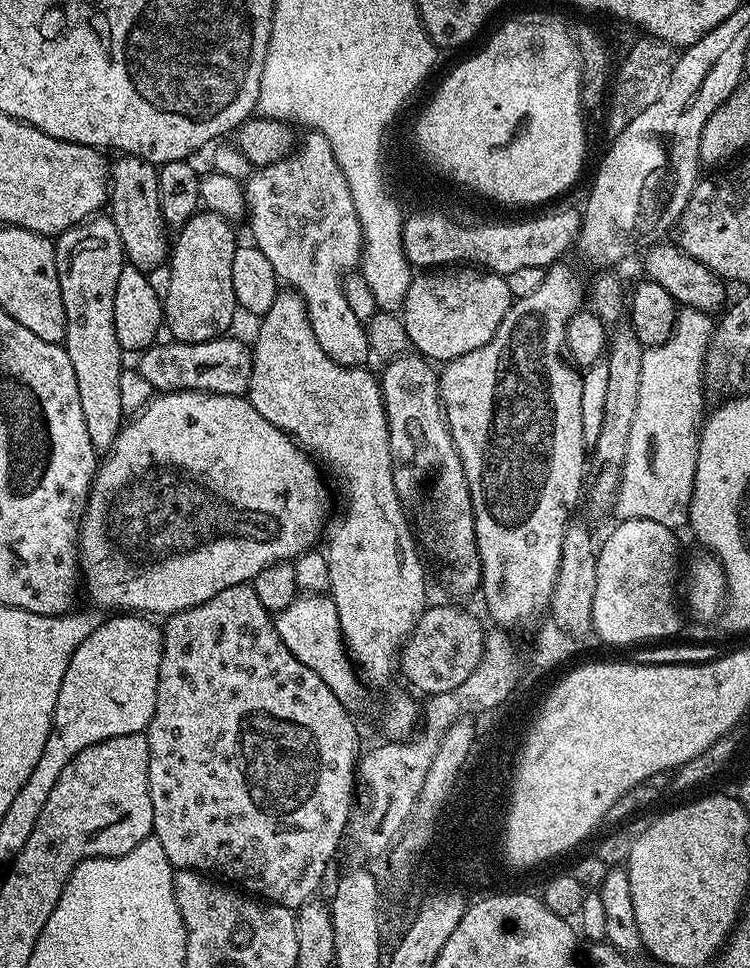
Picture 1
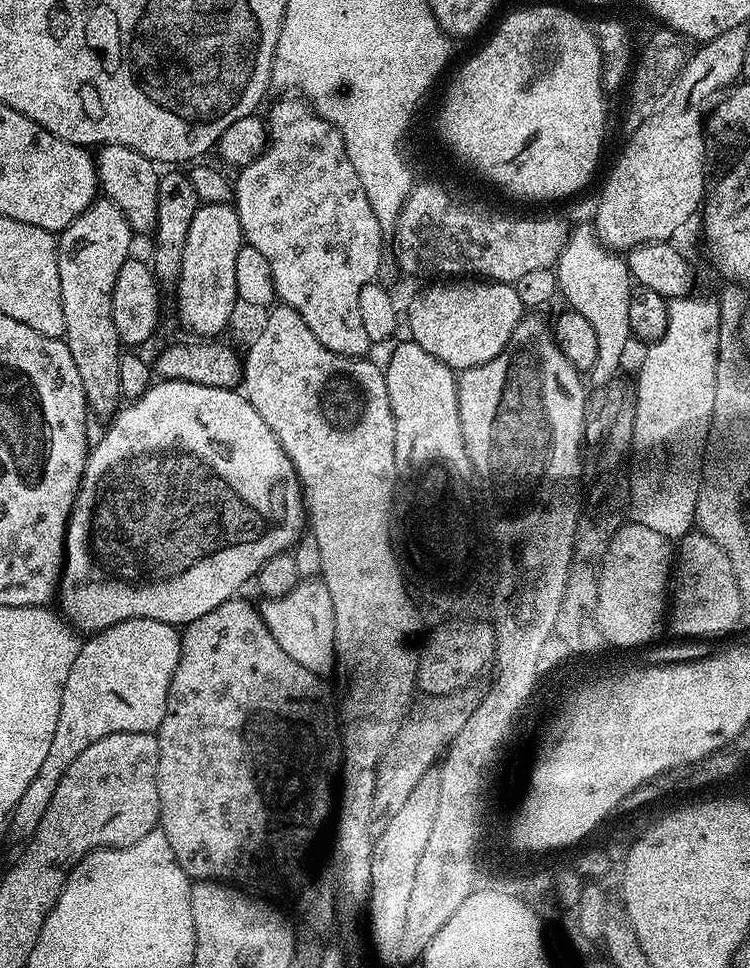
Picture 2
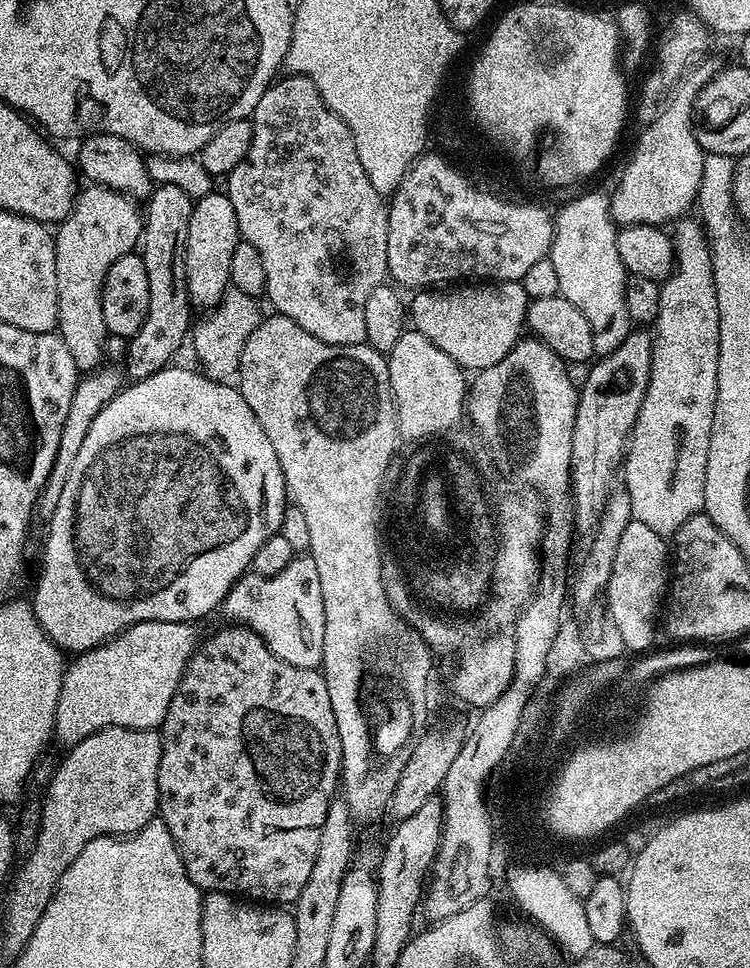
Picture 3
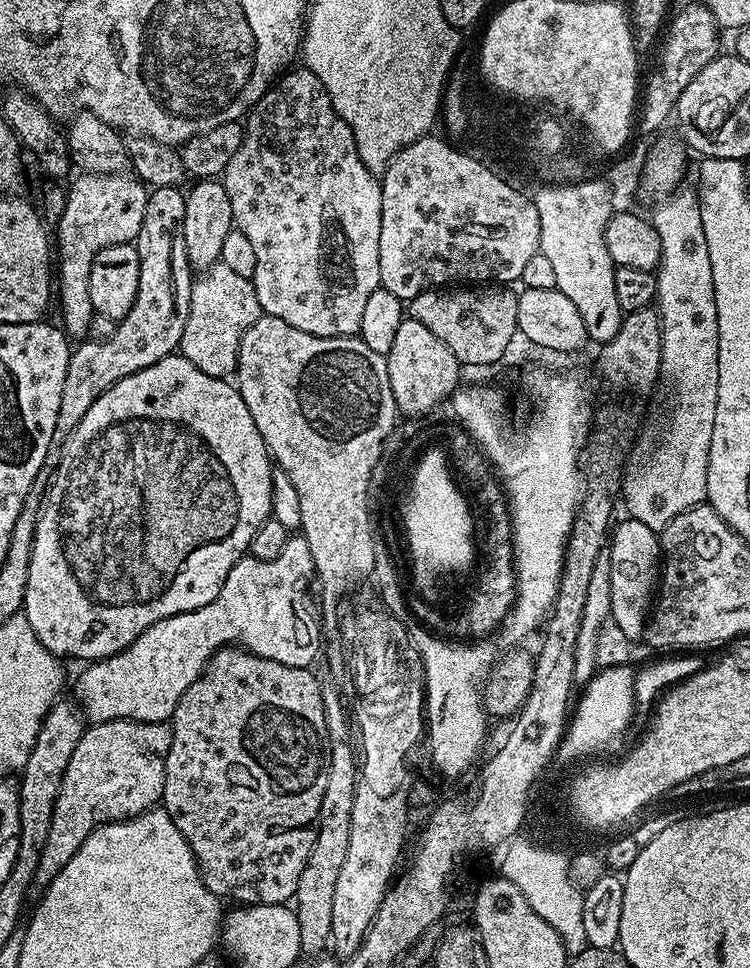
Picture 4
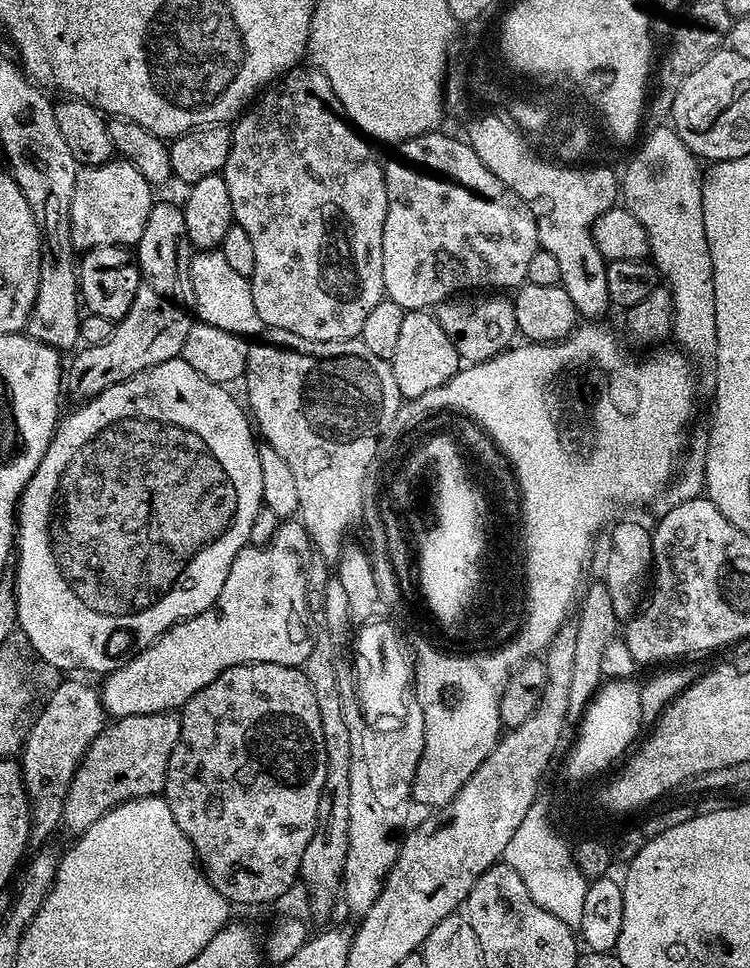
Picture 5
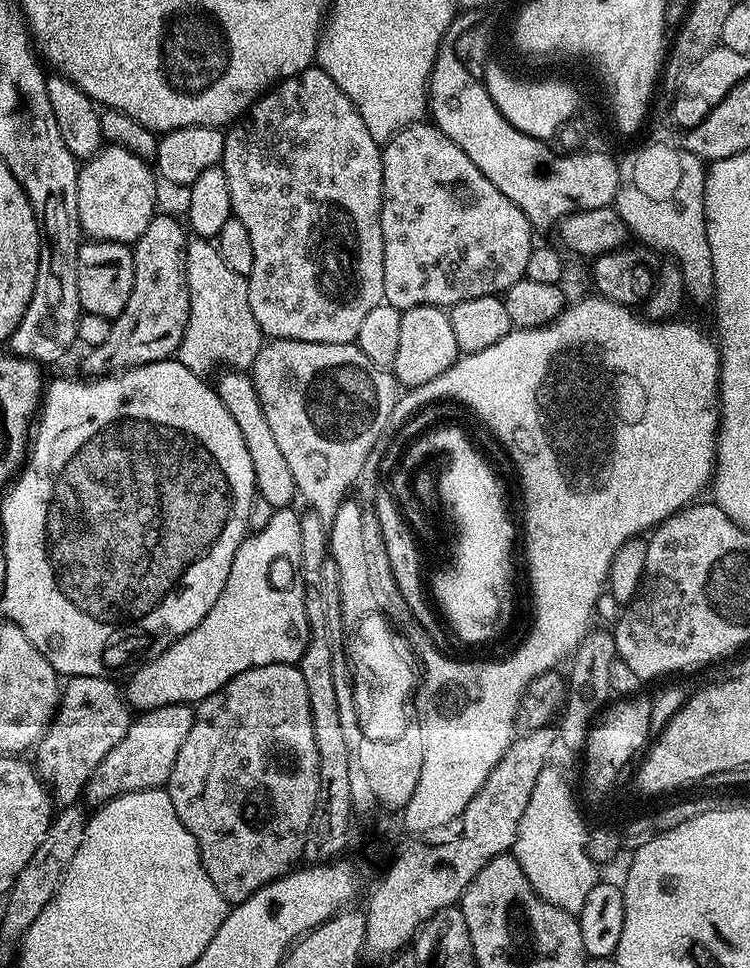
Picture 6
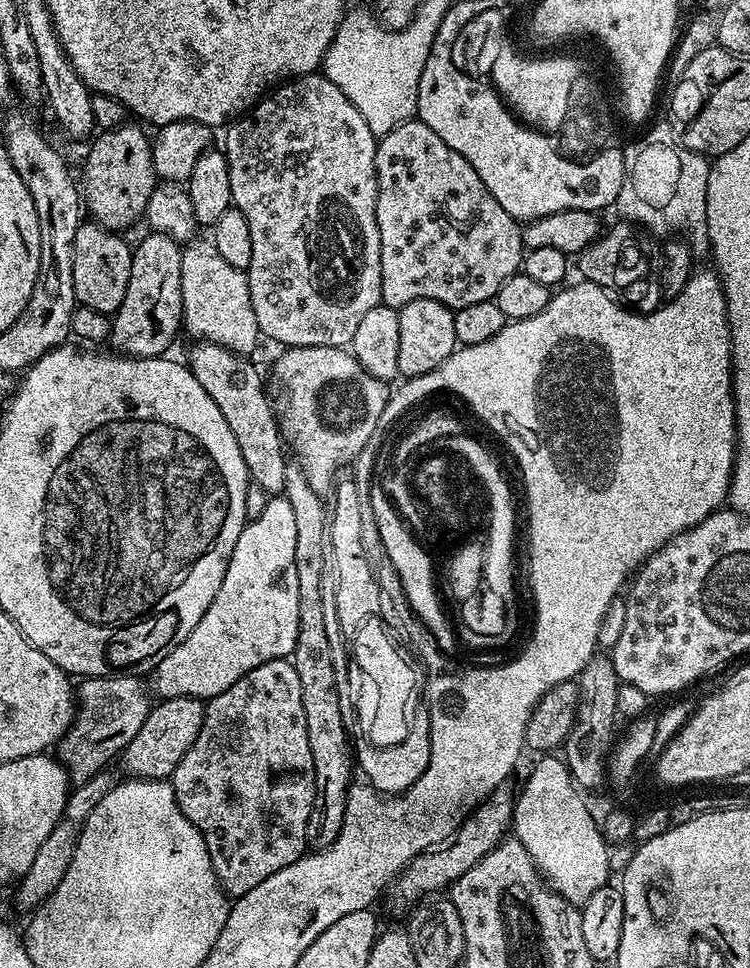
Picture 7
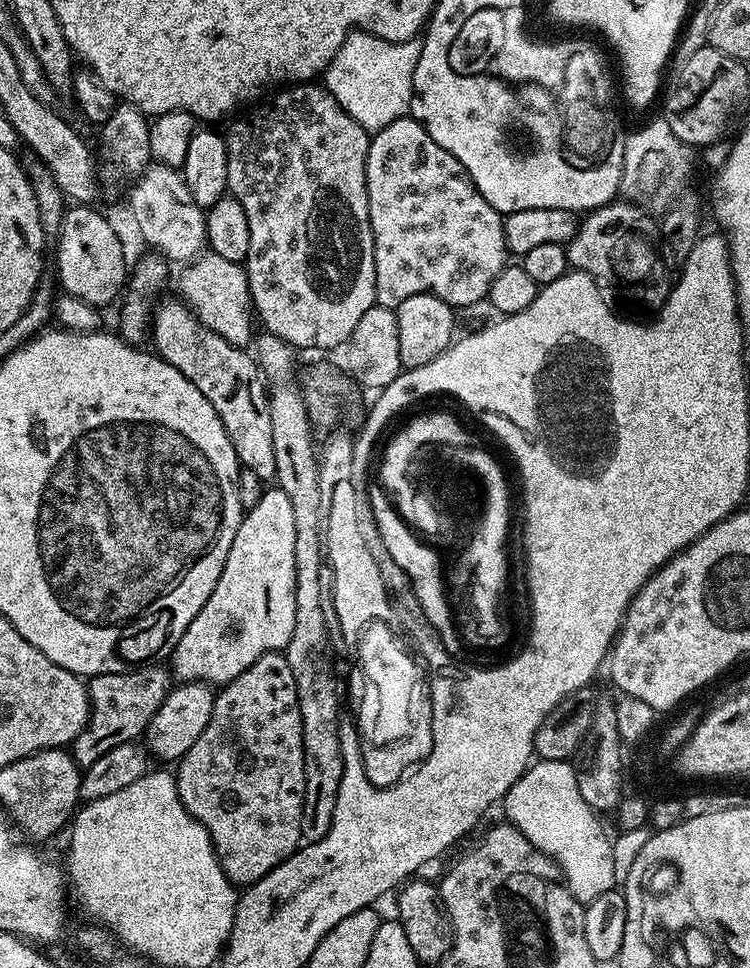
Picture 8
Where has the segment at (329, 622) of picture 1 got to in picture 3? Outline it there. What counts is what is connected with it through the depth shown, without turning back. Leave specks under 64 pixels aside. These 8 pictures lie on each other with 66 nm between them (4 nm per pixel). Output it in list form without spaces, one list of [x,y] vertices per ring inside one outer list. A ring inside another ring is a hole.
[[[311,554],[293,555],[290,566],[282,570],[282,574],[273,576],[257,576],[245,574],[236,581],[236,585],[228,592],[222,605],[225,621],[236,626],[254,630],[266,642],[266,646],[282,662],[290,662],[290,666],[299,668],[316,668],[322,658],[322,634],[326,634],[326,614],[322,602],[322,582],[318,582],[318,566],[314,566]]]

